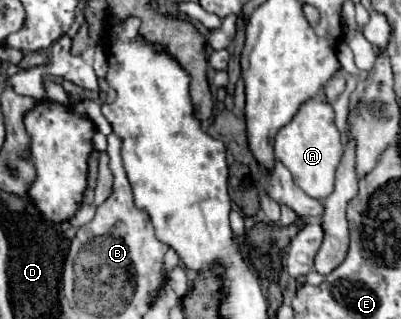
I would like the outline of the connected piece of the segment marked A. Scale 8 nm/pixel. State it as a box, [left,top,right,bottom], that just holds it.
[275,97,343,199]

